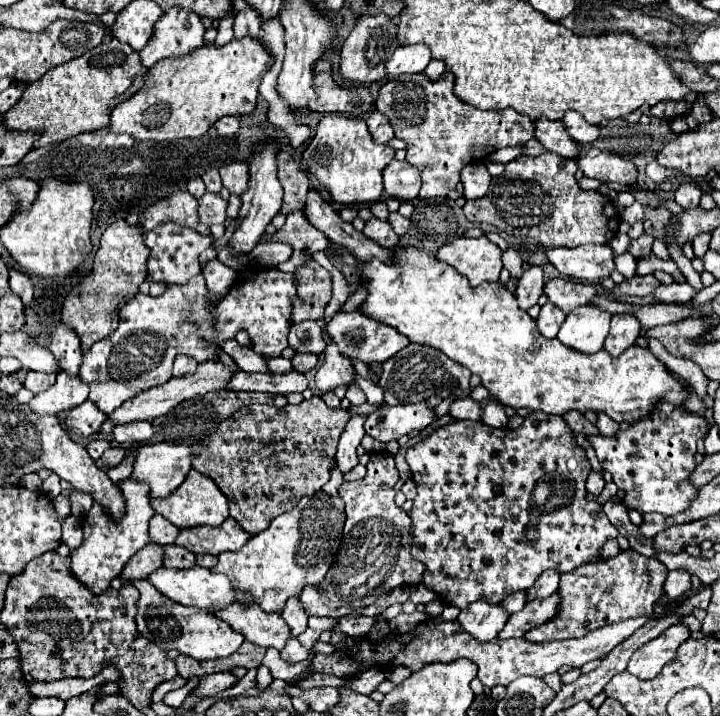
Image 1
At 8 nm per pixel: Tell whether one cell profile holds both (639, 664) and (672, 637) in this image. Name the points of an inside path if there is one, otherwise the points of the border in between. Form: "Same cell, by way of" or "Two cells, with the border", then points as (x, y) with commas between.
Same cell, by way of (652, 656)

